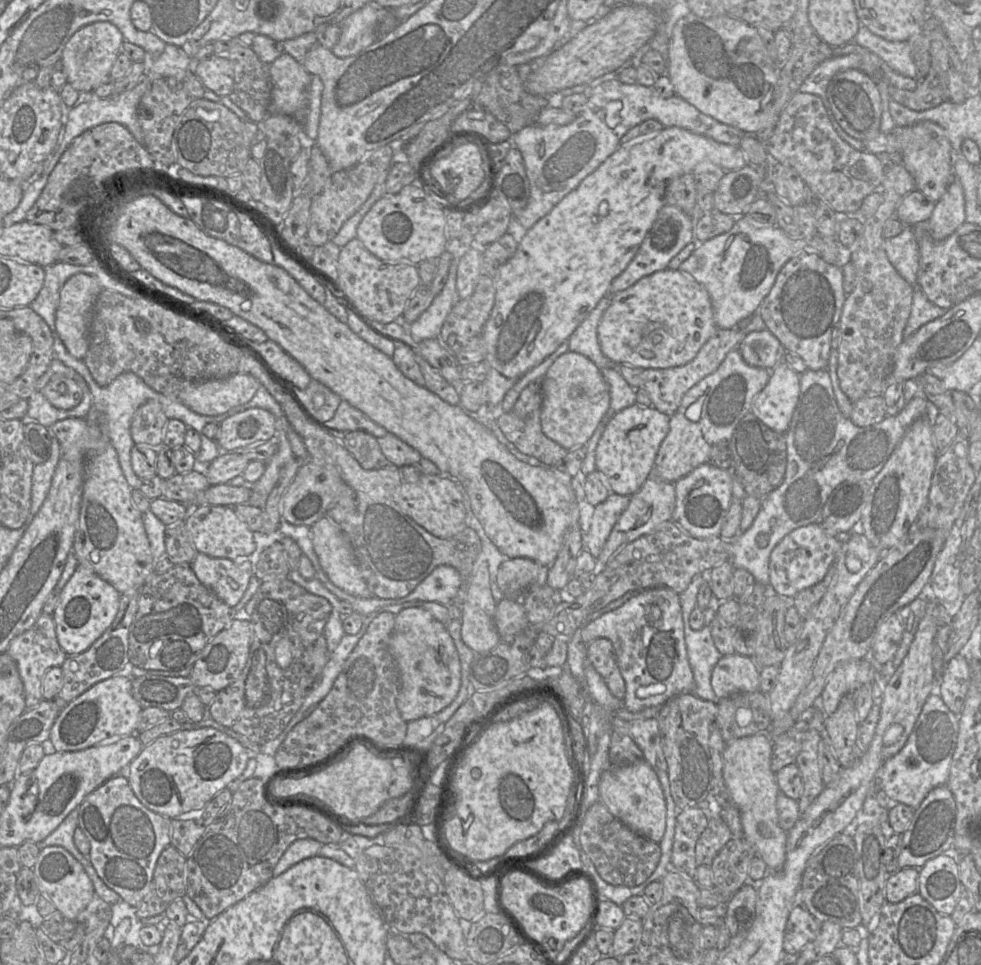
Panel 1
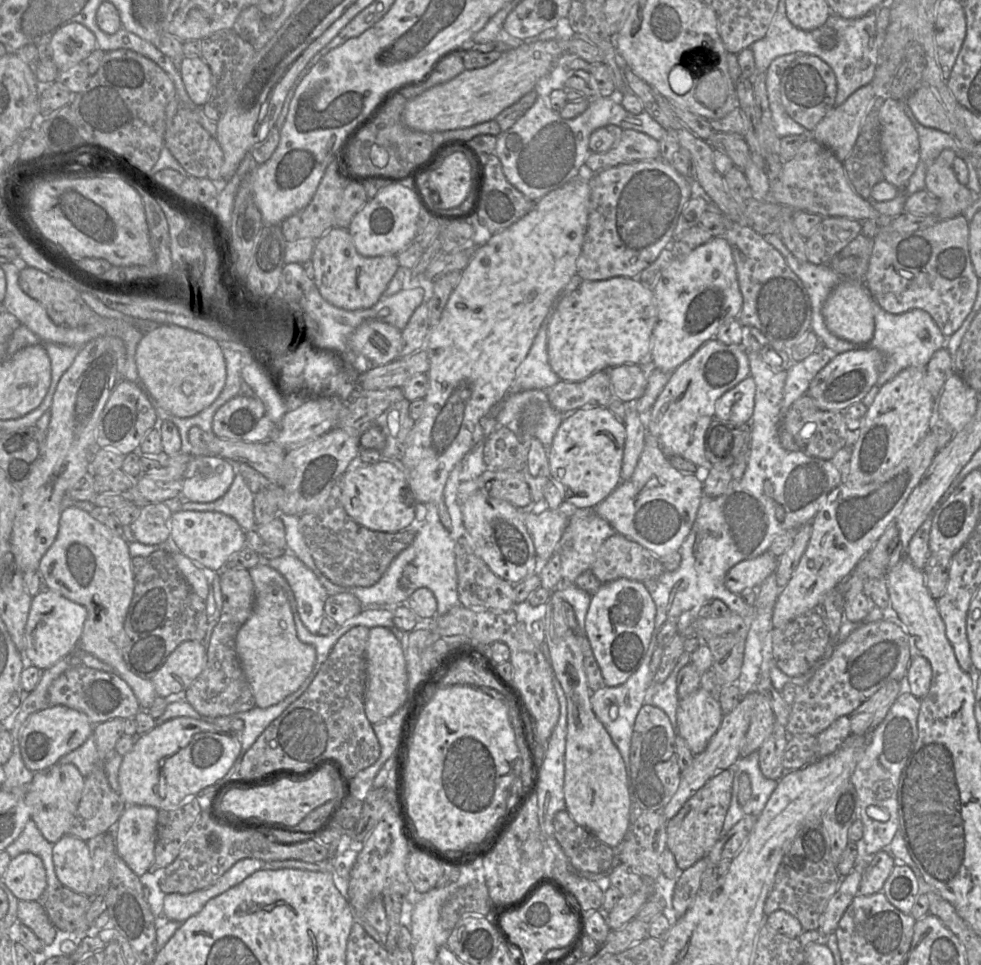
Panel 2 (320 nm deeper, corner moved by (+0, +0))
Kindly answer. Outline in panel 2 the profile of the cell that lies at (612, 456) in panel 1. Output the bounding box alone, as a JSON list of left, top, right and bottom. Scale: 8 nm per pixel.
[547,406,626,509]

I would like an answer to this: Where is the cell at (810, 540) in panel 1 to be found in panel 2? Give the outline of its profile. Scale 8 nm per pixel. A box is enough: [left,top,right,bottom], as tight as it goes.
[725,551,778,594]

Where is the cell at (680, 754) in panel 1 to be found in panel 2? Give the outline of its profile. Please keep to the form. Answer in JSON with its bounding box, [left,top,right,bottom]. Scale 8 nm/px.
[627,705,681,811]

